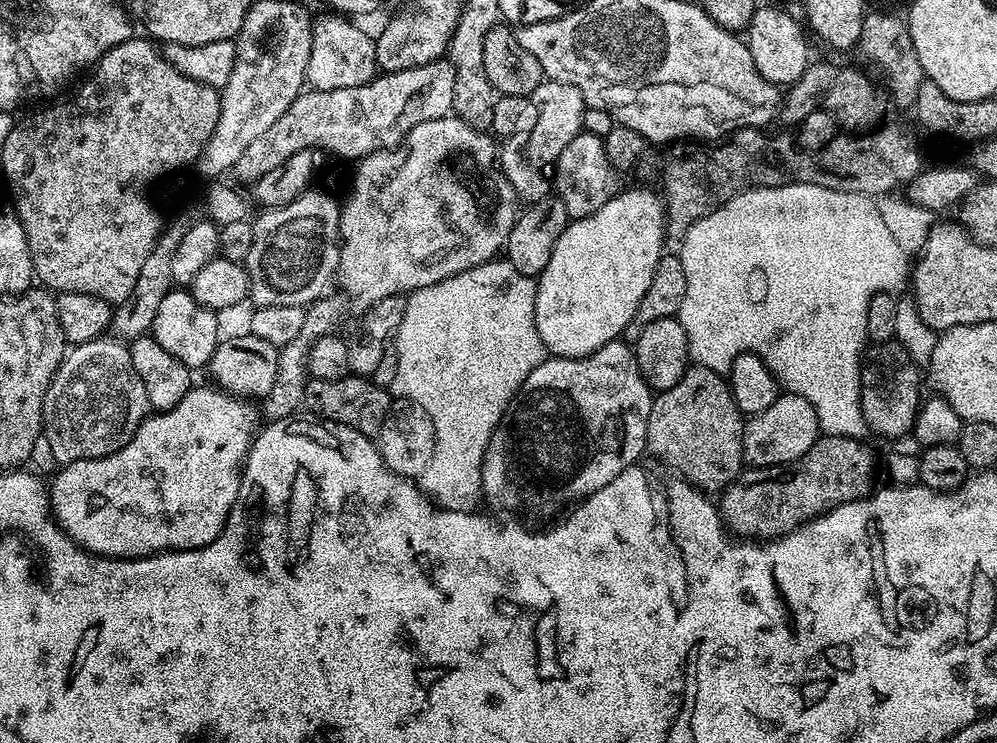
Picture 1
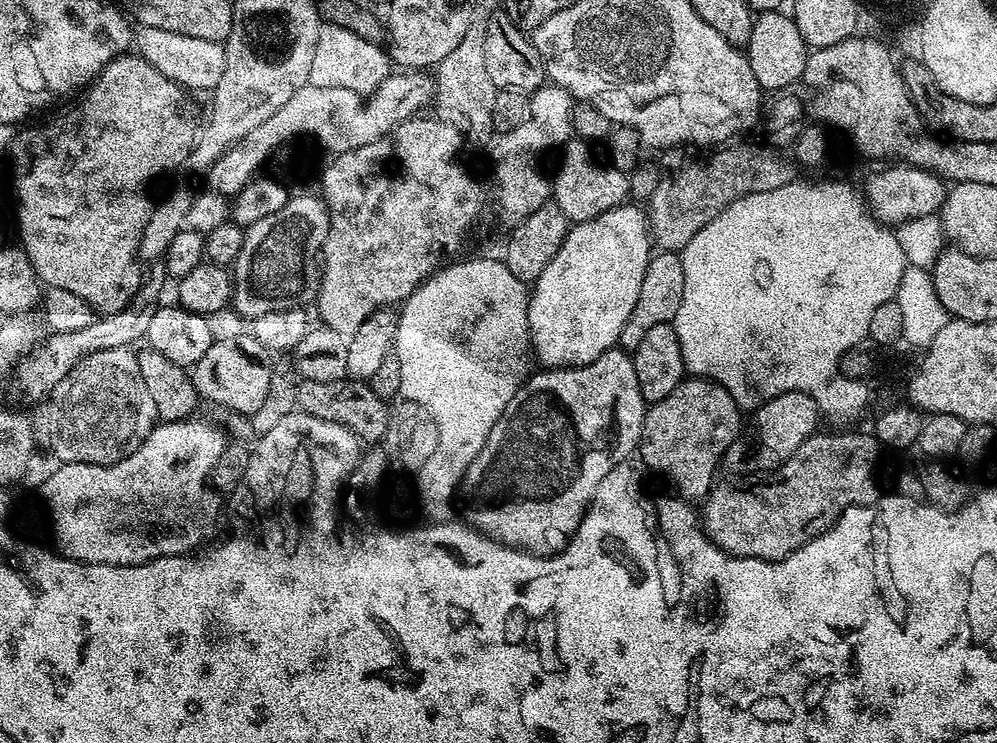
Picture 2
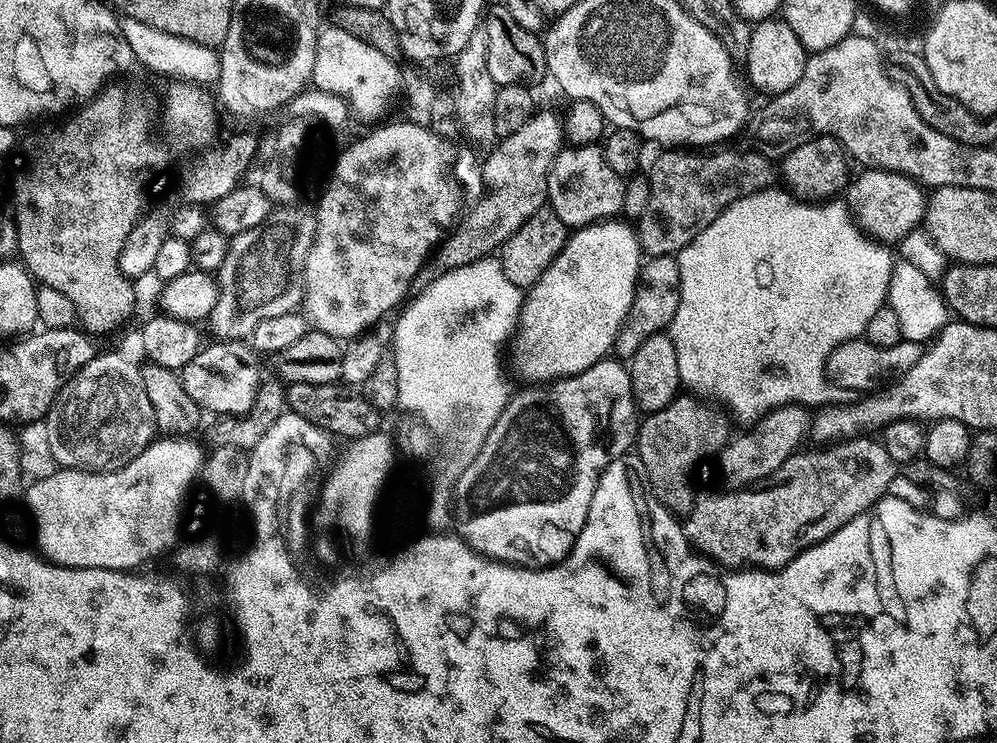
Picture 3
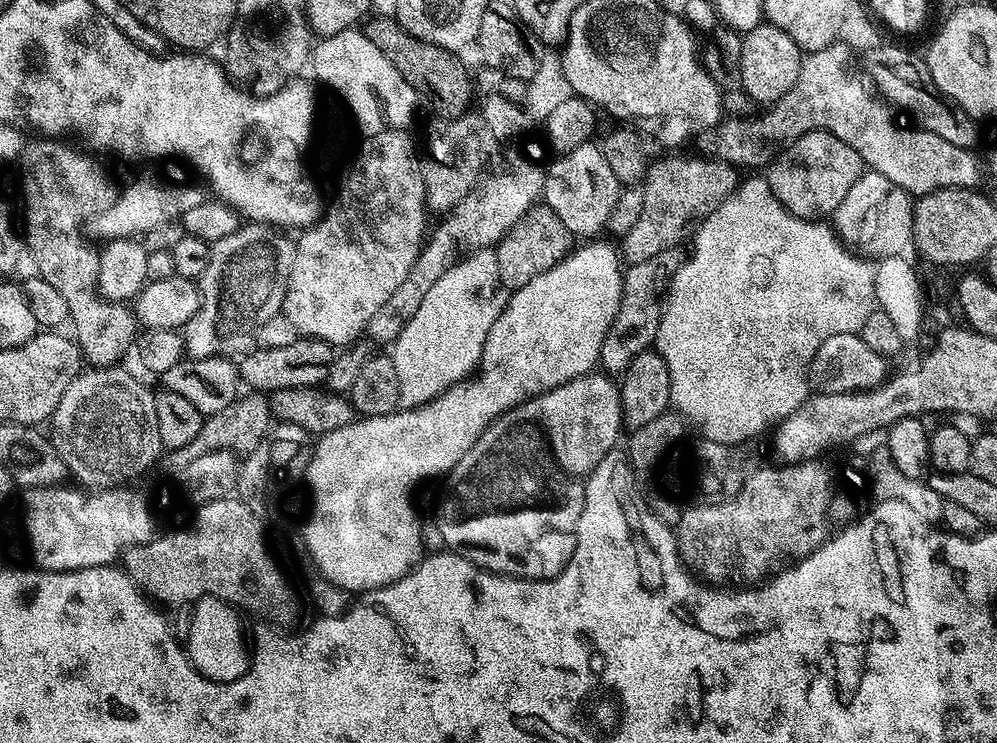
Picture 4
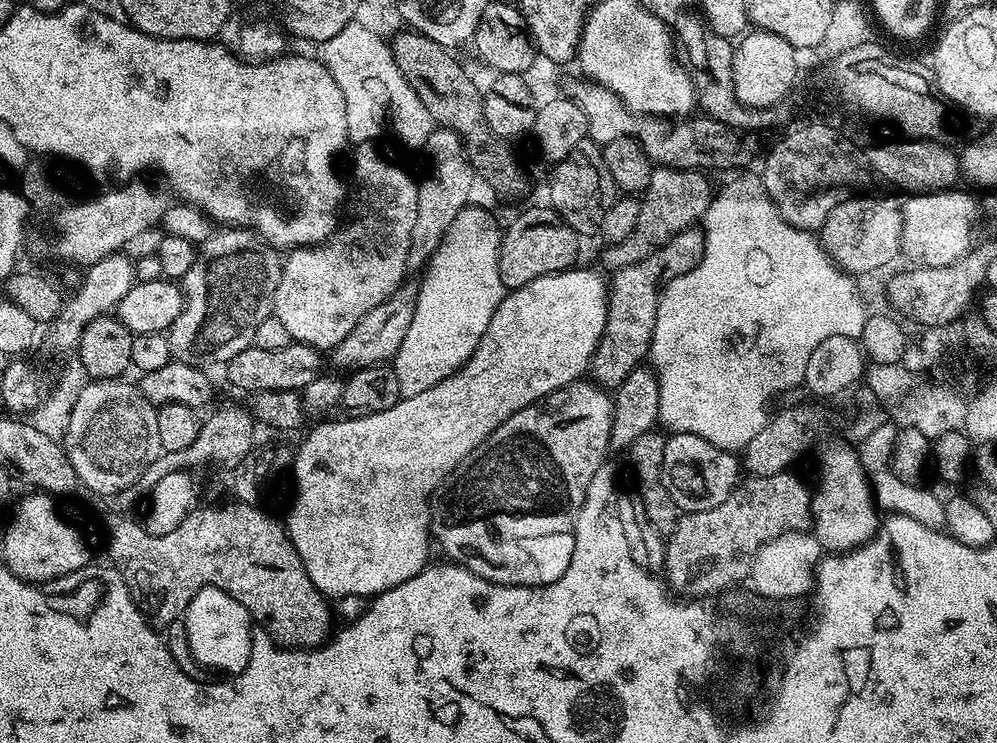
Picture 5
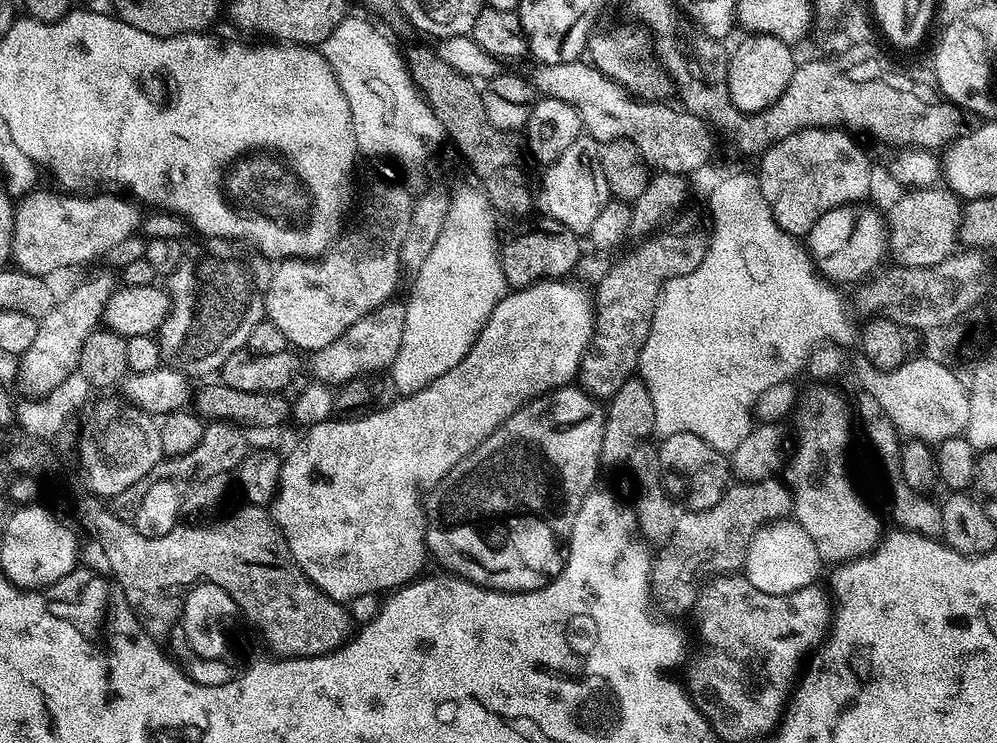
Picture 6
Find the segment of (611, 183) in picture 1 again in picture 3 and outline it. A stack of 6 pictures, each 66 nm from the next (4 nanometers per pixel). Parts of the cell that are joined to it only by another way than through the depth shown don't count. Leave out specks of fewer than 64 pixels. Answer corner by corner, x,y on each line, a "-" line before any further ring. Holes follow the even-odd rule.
577,144
561,147
554,158
548,175
547,207
562,218
569,230
585,228
587,224
599,224
601,220
611,220
623,213
624,180
610,170
603,147
596,144

